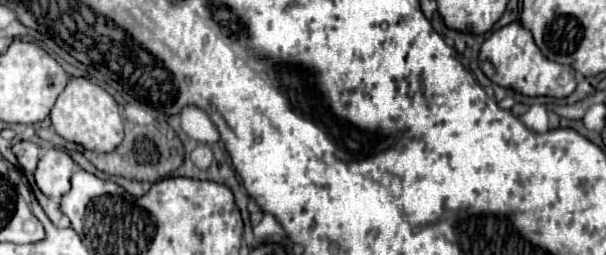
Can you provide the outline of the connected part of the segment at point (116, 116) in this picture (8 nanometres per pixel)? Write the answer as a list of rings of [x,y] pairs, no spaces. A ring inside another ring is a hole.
[[[72,77],[68,81],[66,89],[58,95],[58,101],[50,111],[50,121],[52,121],[52,129],[66,141],[78,143],[84,149],[92,149],[100,153],[114,151],[124,137],[118,103],[102,87],[98,87],[96,83],[84,77]]]

